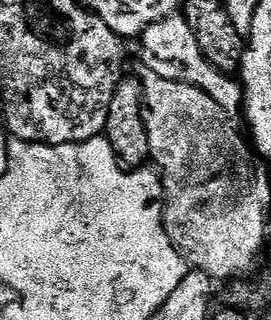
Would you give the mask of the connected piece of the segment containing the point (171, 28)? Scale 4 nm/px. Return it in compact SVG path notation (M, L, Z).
M185 16L165 17L144 30L140 38L142 44L142 65L156 71L156 75L164 75L164 79L176 79L180 83L188 83L192 87L200 87L224 111L231 115L243 112L244 98L241 84L231 74L222 73L208 59L204 59L204 51L200 51L200 43L196 43L196 35L192 35L192 27L188 27Z

